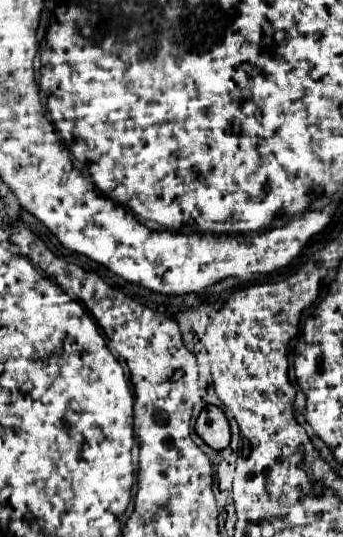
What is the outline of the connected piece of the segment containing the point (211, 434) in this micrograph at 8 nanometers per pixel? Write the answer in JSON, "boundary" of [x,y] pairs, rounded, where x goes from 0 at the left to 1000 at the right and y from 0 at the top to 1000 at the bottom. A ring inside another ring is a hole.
{"boundary":[[[630,754],[595,758],[571,784],[571,806],[589,814],[601,829],[641,840],[671,829],[671,791],[653,765]]]}

